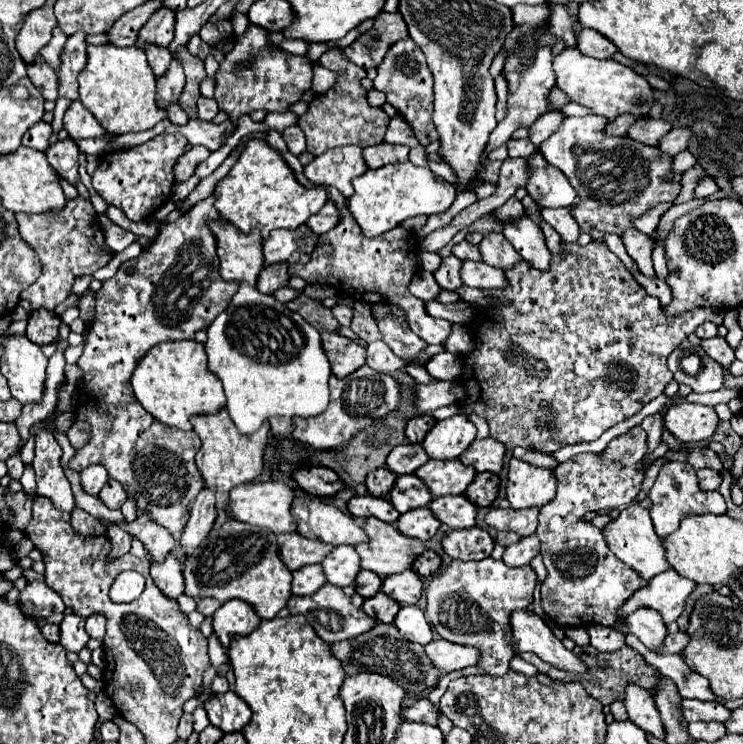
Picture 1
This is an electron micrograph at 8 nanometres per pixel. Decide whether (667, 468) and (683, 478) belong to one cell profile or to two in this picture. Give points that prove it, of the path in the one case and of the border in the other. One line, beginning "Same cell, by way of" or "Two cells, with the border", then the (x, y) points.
Same cell, by way of (676, 471)

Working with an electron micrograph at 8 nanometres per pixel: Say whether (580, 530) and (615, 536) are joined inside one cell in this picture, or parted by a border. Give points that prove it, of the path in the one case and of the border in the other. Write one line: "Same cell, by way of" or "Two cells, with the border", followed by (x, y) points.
Two cells, with the border (601, 530), (607, 546), (614, 552), (614, 555), (649, 582)

